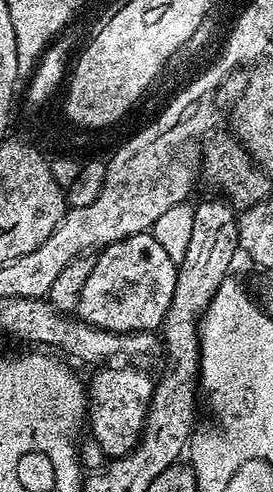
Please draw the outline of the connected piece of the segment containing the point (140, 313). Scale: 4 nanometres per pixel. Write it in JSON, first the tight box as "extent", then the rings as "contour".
{"extent":[76,233,178,333],"contour":[[[153,233],[133,235],[101,248],[94,260],[94,268],[84,281],[84,293],[80,293],[80,305],[76,315],[84,323],[115,333],[154,333],[162,326],[176,289],[178,269],[176,260],[164,253],[164,245],[156,241]]]}

